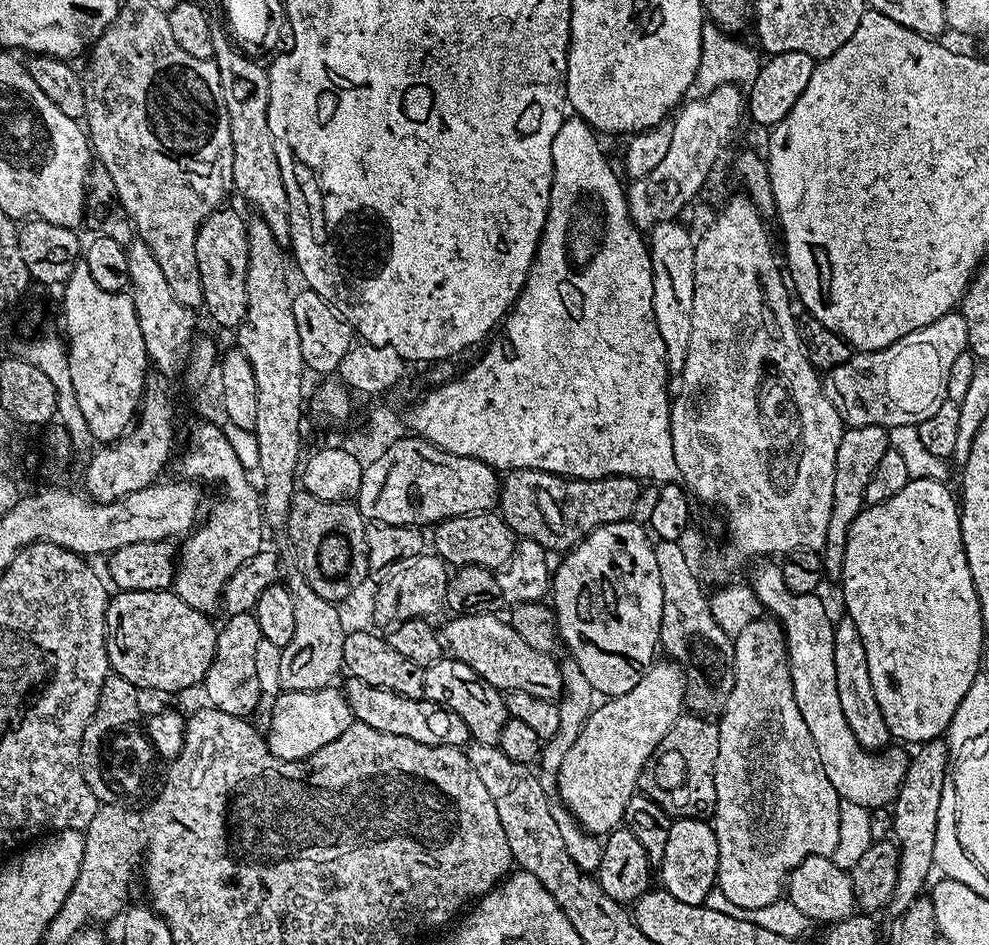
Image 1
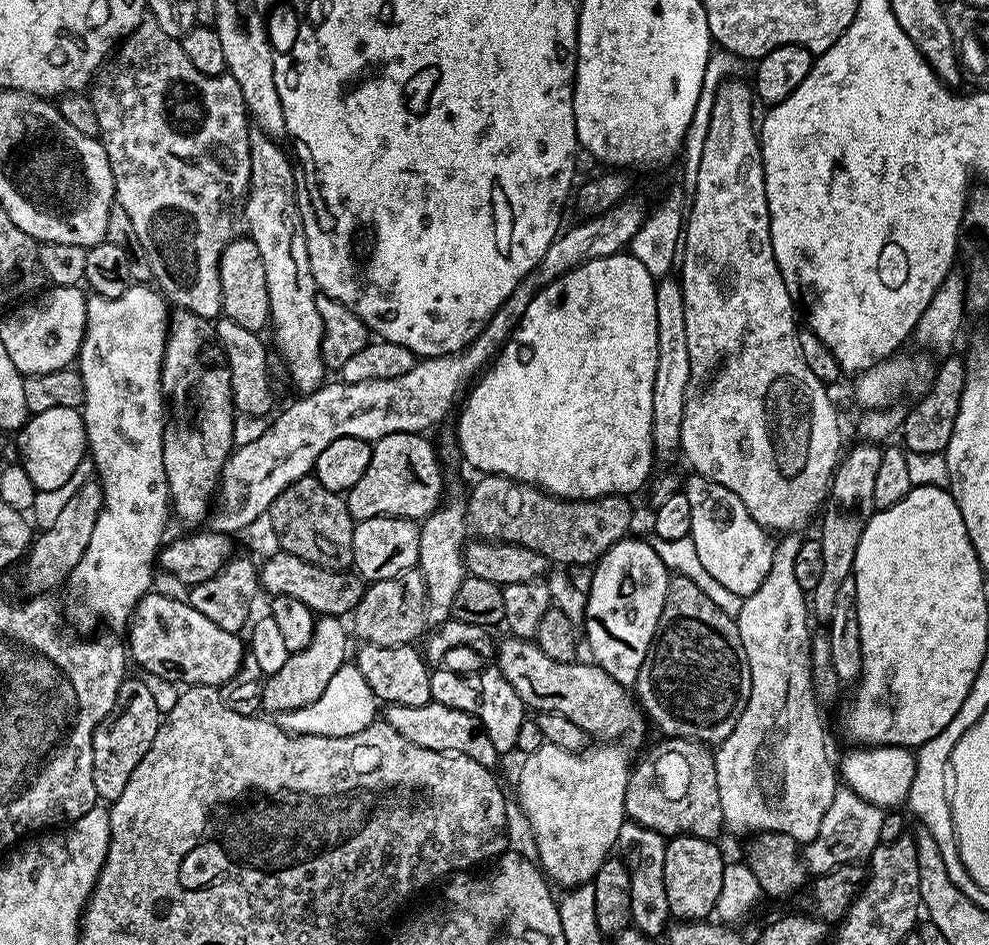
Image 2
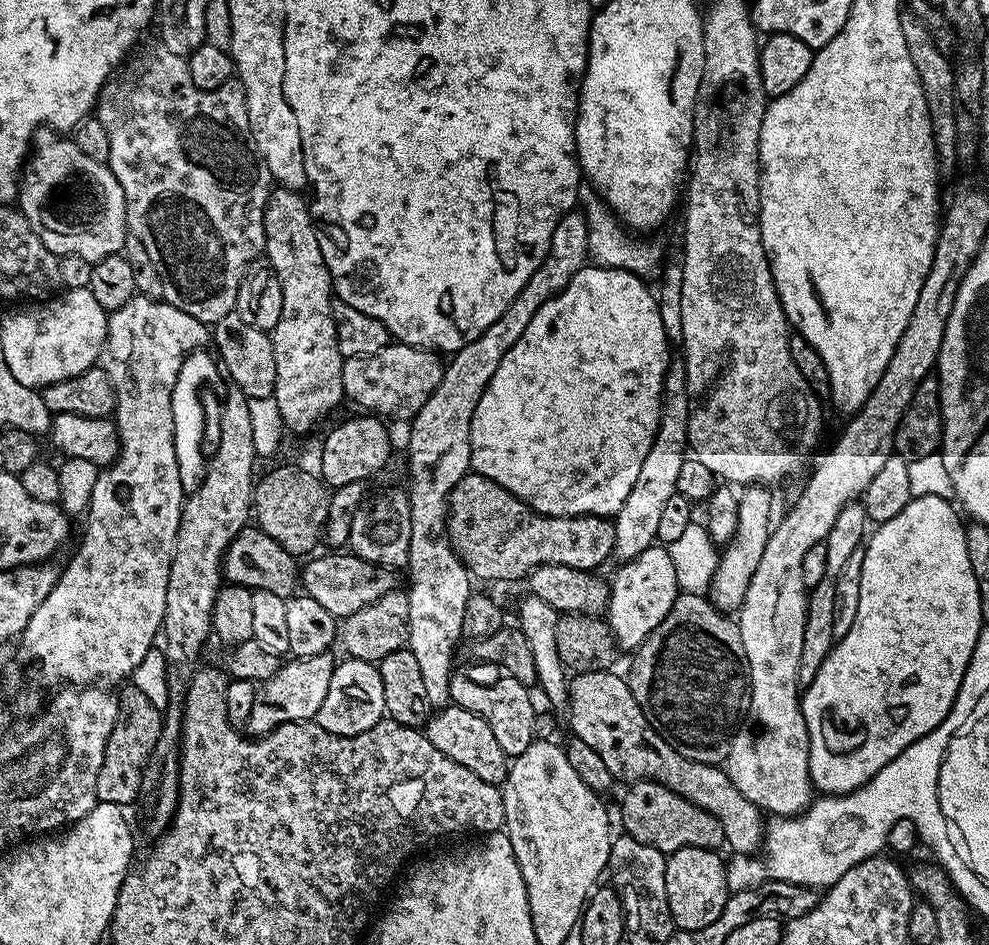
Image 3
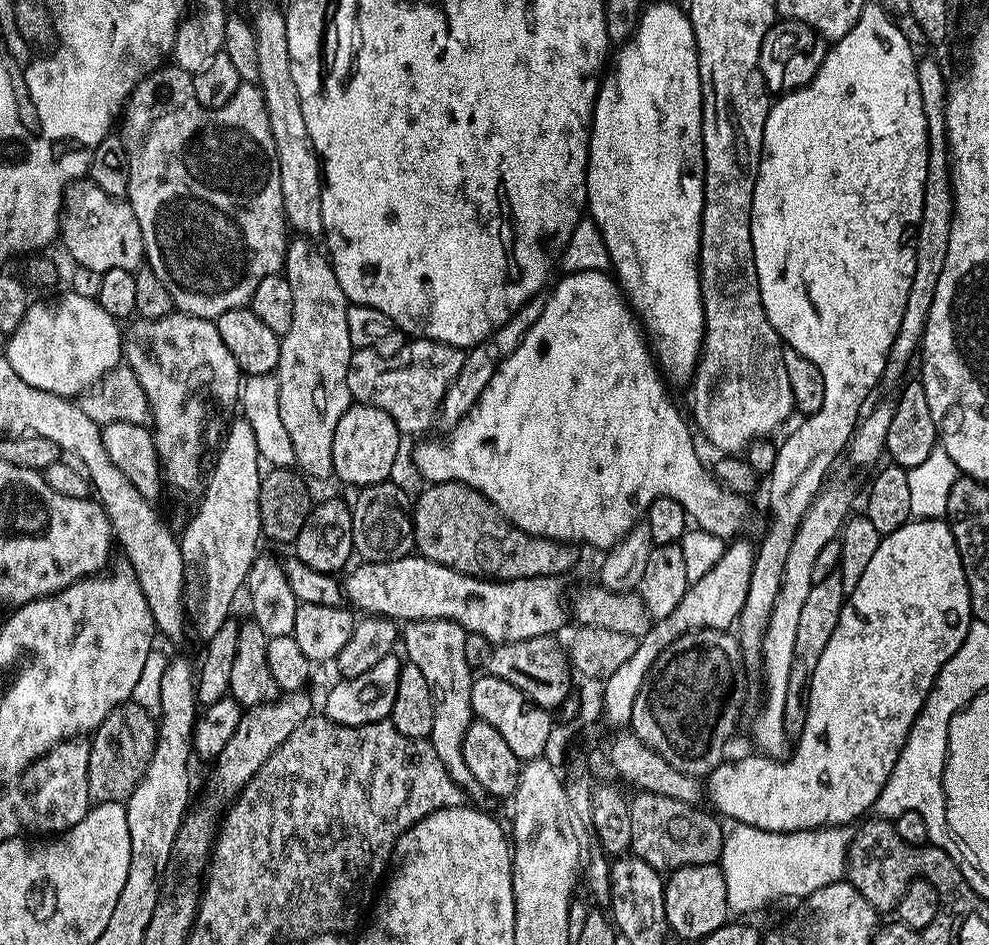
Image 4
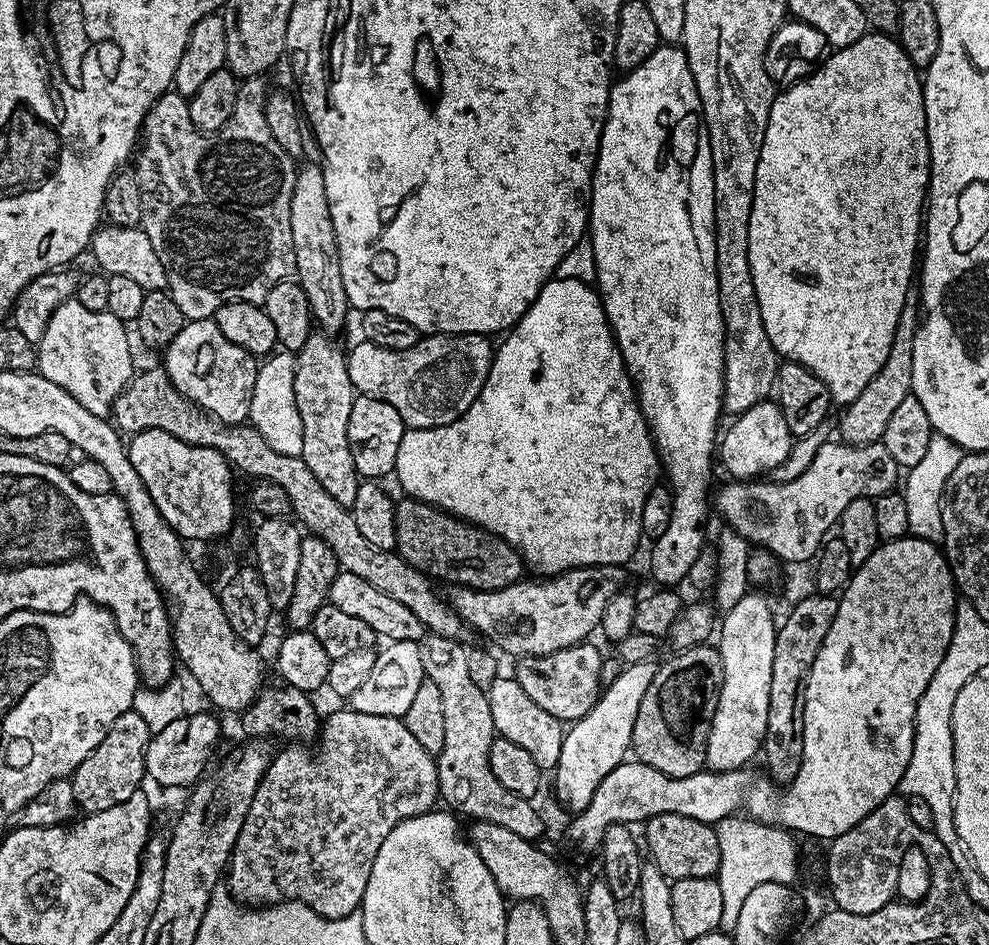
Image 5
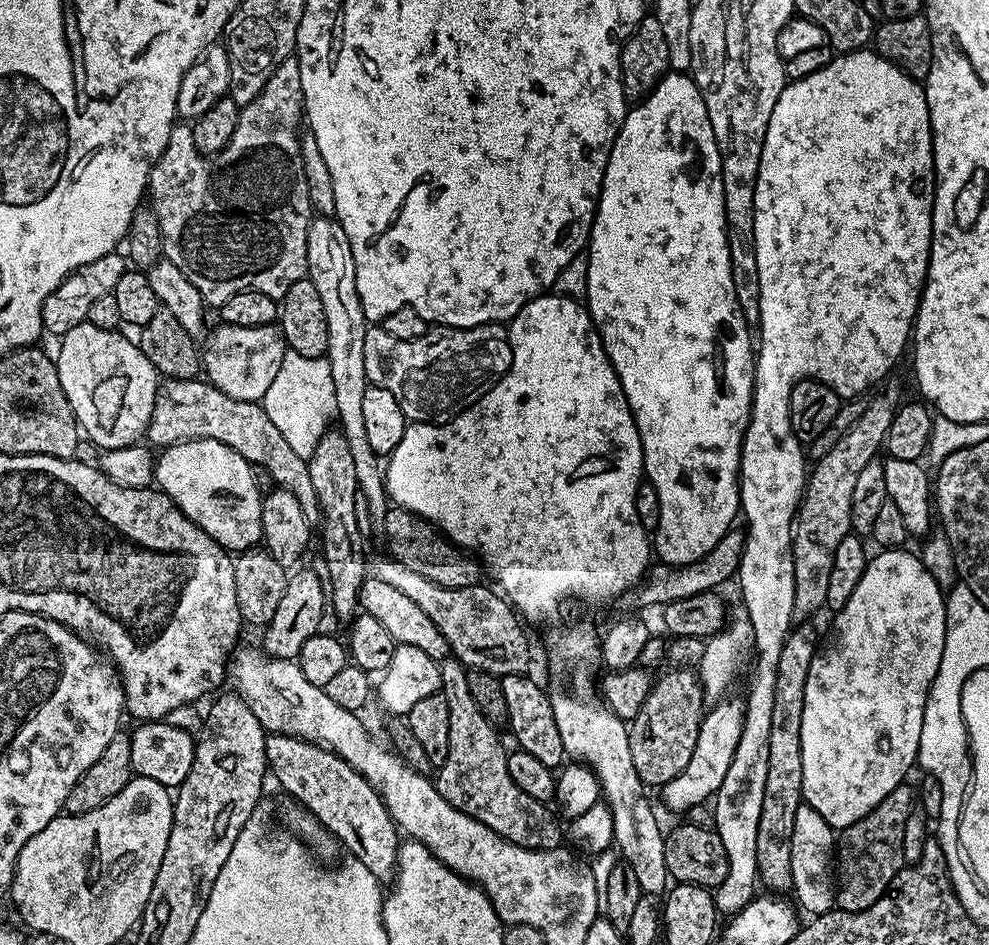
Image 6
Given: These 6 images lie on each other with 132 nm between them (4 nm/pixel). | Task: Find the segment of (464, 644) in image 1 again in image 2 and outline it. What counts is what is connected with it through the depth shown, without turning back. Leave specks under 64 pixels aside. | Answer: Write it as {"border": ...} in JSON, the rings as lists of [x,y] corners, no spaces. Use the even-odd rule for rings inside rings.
{"border":[[[511,634],[505,637],[495,649],[495,663],[506,682],[518,690],[518,698],[522,698],[529,709],[536,708],[537,713],[562,714],[562,718],[570,718],[570,722],[582,726],[589,737],[600,742],[620,742],[623,736],[628,740],[643,738],[646,720],[637,701],[630,695],[629,689],[614,682],[606,670],[594,662],[558,662],[542,654],[540,647],[531,639],[520,639]]]}

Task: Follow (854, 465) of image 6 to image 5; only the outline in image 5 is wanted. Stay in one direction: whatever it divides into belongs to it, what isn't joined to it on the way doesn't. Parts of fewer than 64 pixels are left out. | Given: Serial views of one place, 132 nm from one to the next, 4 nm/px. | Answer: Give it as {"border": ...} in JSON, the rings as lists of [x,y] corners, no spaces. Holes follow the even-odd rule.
{"border":[[[910,294],[902,306],[902,314],[898,314],[898,326],[894,330],[894,342],[890,342],[890,354],[886,354],[886,362],[882,362],[882,370],[870,378],[866,390],[854,398],[852,404],[843,409],[844,417],[838,420],[838,436],[845,444],[874,444],[883,441],[886,426],[894,410],[912,391],[912,375],[914,374],[914,338],[922,323],[922,300],[919,295]]]}

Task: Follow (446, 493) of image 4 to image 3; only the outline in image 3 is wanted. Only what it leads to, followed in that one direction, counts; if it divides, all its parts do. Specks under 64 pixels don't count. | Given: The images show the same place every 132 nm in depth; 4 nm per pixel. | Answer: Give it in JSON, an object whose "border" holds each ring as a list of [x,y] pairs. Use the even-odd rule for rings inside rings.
{"border":[[[469,471],[468,475],[461,478],[458,482],[458,486],[454,486],[454,490],[448,499],[448,537],[452,543],[453,550],[458,554],[458,558],[468,567],[469,573],[471,573],[477,581],[523,581],[529,572],[533,572],[535,568],[542,566],[543,564],[549,564],[550,566],[574,566],[579,572],[592,572],[593,570],[596,570],[596,567],[598,567],[599,564],[606,563],[612,556],[612,551],[614,550],[614,523],[607,516],[544,516],[542,513],[532,509],[526,502],[522,502],[514,494],[510,494],[510,490],[498,486],[498,482],[494,482],[490,478],[486,478],[477,472]]]}

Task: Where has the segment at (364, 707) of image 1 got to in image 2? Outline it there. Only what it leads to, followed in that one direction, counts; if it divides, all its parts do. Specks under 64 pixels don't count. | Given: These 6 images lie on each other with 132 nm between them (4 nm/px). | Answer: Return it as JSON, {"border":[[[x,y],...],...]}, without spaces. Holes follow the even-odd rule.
{"border":[[[435,702],[426,706],[389,704],[383,709],[382,720],[383,723],[394,726],[394,730],[398,730],[398,734],[402,734],[402,738],[406,738],[406,742],[414,742],[414,746],[474,758],[474,762],[490,769],[497,767],[498,754],[494,750],[494,742],[490,742],[486,730],[478,722],[478,718],[474,718],[469,712],[454,710],[450,706],[442,706]]]}

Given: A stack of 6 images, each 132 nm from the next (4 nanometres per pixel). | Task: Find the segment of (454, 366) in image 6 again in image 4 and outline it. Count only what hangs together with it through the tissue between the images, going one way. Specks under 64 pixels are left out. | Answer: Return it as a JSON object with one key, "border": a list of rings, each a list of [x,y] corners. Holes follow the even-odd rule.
{"border":[[[409,339],[398,354],[379,356],[374,350],[355,349],[348,367],[353,401],[386,410],[402,434],[424,432],[437,419],[446,390],[462,370],[464,352],[437,340]]]}

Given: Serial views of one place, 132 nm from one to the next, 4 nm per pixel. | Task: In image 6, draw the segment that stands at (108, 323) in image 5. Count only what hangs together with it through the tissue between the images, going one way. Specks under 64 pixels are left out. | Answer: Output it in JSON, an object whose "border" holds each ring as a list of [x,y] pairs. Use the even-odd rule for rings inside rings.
{"border":[[[87,322],[74,326],[65,336],[59,337],[60,353],[54,359],[58,370],[58,382],[62,382],[62,390],[70,402],[83,435],[97,444],[97,449],[130,448],[136,440],[145,435],[148,423],[154,414],[158,373],[156,367],[142,354],[139,343],[135,339],[127,340],[123,331],[94,326]]]}

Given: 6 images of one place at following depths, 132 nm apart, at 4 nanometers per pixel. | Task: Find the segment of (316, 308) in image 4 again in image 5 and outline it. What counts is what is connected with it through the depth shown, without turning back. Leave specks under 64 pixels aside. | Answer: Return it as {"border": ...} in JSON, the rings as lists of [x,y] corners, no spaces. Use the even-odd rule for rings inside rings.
{"border":[[[313,334],[295,353],[293,394],[302,420],[302,452],[300,456],[310,466],[310,474],[322,482],[322,490],[342,507],[351,509],[362,478],[356,473],[354,458],[350,458],[348,427],[354,389],[348,373],[345,349],[335,344],[328,334]]]}

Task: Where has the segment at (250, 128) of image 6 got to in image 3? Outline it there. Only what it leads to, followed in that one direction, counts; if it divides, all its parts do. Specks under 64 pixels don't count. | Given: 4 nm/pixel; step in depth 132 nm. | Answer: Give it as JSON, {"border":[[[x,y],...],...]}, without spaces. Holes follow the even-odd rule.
{"border":[[[153,42],[142,48],[133,51],[112,73],[112,77],[104,84],[94,109],[102,126],[106,126],[106,135],[110,137],[110,154],[106,163],[111,168],[114,178],[118,178],[118,186],[122,186],[122,194],[126,198],[128,231],[138,238],[138,242],[142,242],[142,246],[146,246],[146,251],[154,262],[154,270],[158,270],[158,275],[162,278],[163,299],[178,310],[190,314],[190,318],[198,318],[198,322],[214,326],[219,320],[226,318],[226,314],[236,311],[238,286],[253,260],[264,251],[264,211],[274,181],[250,130],[250,114],[246,110],[244,89],[239,83],[223,84],[213,92],[198,90],[198,86],[194,86],[194,78],[190,78],[188,61],[185,57],[174,54],[174,50],[159,42]]]}

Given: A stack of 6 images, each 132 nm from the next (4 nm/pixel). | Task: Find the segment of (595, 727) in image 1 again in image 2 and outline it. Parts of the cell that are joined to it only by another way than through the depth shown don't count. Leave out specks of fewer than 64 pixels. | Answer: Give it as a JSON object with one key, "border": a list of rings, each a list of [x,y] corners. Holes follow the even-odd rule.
{"border":[[[545,742],[523,757],[524,765],[516,780],[516,796],[536,843],[535,859],[545,877],[553,885],[561,884],[564,890],[596,877],[602,862],[613,855],[618,830],[622,830],[626,819],[628,756],[616,742],[595,746],[578,753]]]}

